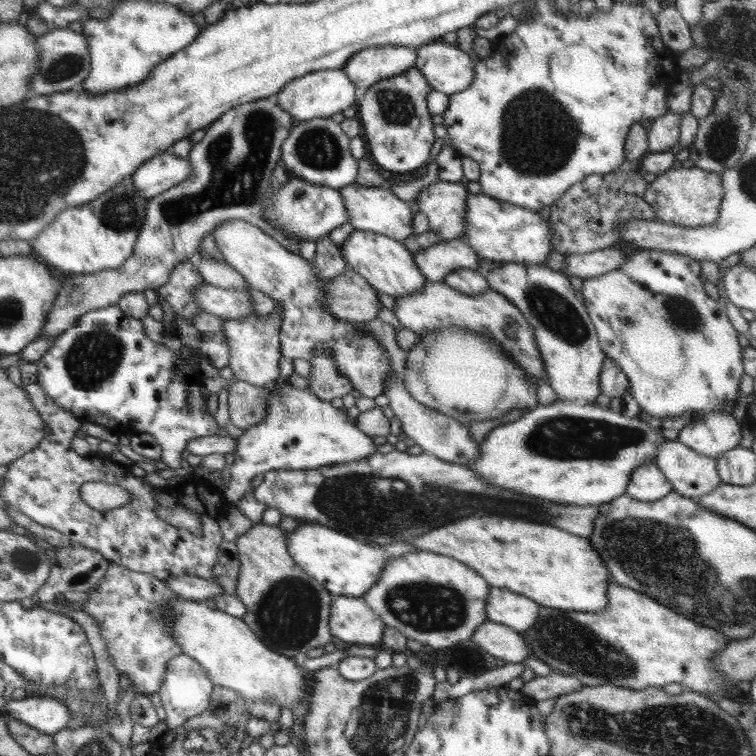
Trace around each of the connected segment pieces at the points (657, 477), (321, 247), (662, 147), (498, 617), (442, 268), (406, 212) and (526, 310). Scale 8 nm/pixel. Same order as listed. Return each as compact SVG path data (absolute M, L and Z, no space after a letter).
M648 463L632 471L625 494L637 501L654 502L672 491L672 485L664 473L654 463Z
M328 235L318 238L313 267L320 278L331 281L342 274L347 265L341 252L341 246L332 243Z
M668 111L660 118L656 118L647 132L647 142L649 153L658 153L671 151L671 149L679 143L680 128L682 122L682 114L674 114Z
M491 587L488 592L488 606L486 606L488 621L522 632L536 624L538 612L540 606L536 602L512 590Z
M460 238L452 242L440 241L431 248L412 253L414 263L428 282L442 282L443 278L457 268L477 270L480 257Z
M344 185L339 190L340 196L344 199L344 206L347 210L348 223L354 228L370 233L385 234L394 240L406 240L413 235L412 232L412 210L410 204L392 194L383 185L381 187Z
M503 262L500 266L489 270L485 279L490 288L503 294L520 310L526 322L532 327L536 346L543 358L546 381L556 392L557 397L563 401L594 402L601 394L599 376L606 356L600 348L595 326L584 303L576 297L569 277L544 265Z

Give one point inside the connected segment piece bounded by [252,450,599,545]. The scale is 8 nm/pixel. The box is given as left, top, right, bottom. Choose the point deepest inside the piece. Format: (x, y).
(384, 498)

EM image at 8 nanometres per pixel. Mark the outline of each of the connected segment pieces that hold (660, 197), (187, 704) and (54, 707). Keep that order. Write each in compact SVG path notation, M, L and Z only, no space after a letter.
M689 164L681 165L681 168L670 169L648 184L644 200L652 207L656 219L668 224L689 226L692 228L714 224L719 217L724 189L721 186L721 178L718 173L703 170Z
M183 653L172 658L168 662L166 672L162 677L162 684L157 692L161 696L168 729L176 729L189 718L204 712L210 704L211 692L214 687L215 685L208 678L204 668L194 658Z
M26 696L21 700L11 700L6 703L2 709L6 718L12 718L18 722L24 722L32 726L32 728L40 731L46 735L54 735L56 732L62 731L66 728L71 714L68 712L67 703L59 700L57 696Z

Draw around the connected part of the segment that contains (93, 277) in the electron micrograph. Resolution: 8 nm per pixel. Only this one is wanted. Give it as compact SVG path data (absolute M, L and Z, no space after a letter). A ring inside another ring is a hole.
M275 95L244 103L220 116L190 152L190 176L147 202L134 254L120 268L68 275L48 311L41 336L56 338L72 328L79 316L115 305L127 292L159 288L168 282L175 266L198 257L202 238L222 221L244 219L300 256L302 244L290 242L263 219L263 200L269 193L276 163L281 160L282 144L298 123L290 116L278 106Z

